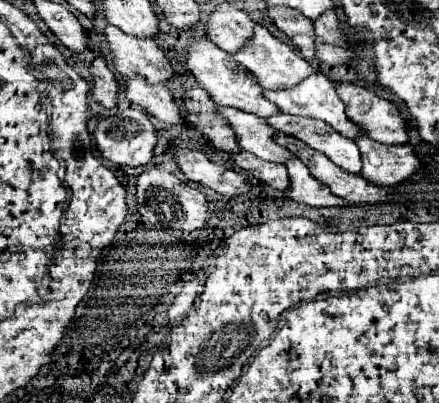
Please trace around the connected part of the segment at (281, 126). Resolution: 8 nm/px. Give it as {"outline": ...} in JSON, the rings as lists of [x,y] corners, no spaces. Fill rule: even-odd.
{"outline":[[[275,113],[265,119],[271,127],[297,137],[299,141],[307,143],[309,147],[325,153],[335,165],[339,165],[343,171],[359,173],[361,171],[361,157],[357,145],[337,133],[331,125],[325,125],[325,121],[309,119],[301,115],[289,115],[289,113]]]}

